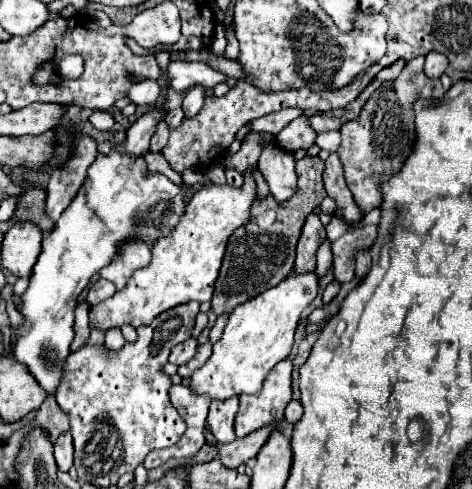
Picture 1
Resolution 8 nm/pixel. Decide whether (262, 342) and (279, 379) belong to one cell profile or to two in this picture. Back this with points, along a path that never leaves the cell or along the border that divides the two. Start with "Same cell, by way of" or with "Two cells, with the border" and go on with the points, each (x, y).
Two cells, with the border (239, 395), (245, 393), (257, 394), (260, 392), (268, 374), (281, 361), (284, 361), (284, 358), (289, 356)

